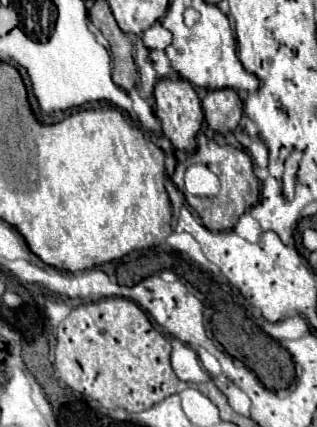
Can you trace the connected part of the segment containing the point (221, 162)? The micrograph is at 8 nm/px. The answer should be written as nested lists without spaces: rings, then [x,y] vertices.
[[[204,134],[198,136],[196,156],[198,156],[198,160],[202,164],[214,166],[212,170],[216,172],[216,180],[218,180],[218,196],[200,198],[200,196],[194,196],[194,194],[188,194],[186,192],[186,200],[196,210],[196,214],[200,216],[202,224],[208,230],[230,230],[230,228],[234,228],[234,224],[238,222],[238,218],[246,210],[250,210],[252,204],[256,204],[256,200],[260,196],[260,184],[258,184],[258,178],[254,174],[252,160],[250,160],[250,156],[244,150],[232,148],[228,144],[218,144],[216,140],[210,140]]]

